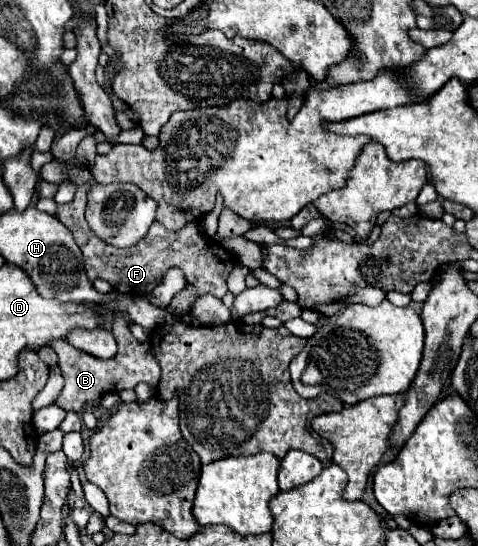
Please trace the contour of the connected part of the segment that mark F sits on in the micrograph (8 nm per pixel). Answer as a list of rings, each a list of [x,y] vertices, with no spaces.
[[[79,185],[75,191],[75,199],[67,205],[59,205],[57,217],[59,221],[71,229],[77,245],[85,257],[85,269],[89,279],[101,277],[111,283],[111,287],[125,295],[151,295],[151,291],[161,283],[163,275],[171,267],[179,267],[185,273],[185,281],[197,289],[197,295],[211,293],[215,297],[223,297],[227,293],[227,277],[233,271],[237,259],[233,253],[223,249],[219,243],[213,243],[211,237],[199,231],[197,225],[187,225],[177,233],[169,233],[159,221],[155,221],[149,233],[129,249],[117,249],[105,241],[101,241],[85,221],[85,205],[87,205],[87,185]]]

